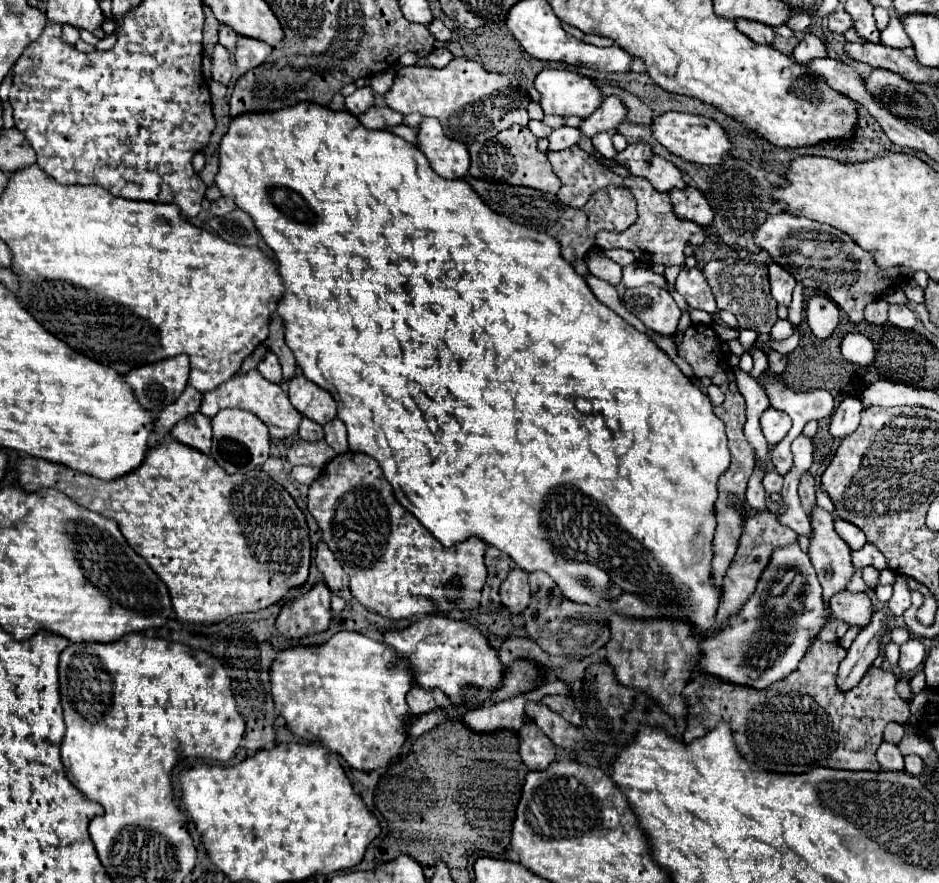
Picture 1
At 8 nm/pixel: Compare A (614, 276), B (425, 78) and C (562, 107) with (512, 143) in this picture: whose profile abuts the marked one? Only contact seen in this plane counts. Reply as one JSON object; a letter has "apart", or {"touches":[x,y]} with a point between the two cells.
{"A":"apart","B":{"touches":[498,133]},"C":"apart"}

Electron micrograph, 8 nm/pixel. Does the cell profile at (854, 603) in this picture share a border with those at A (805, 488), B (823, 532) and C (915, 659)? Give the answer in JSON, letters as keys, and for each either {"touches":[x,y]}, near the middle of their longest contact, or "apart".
{"A":"apart","B":{"touches":[835,592]},"C":"apart"}

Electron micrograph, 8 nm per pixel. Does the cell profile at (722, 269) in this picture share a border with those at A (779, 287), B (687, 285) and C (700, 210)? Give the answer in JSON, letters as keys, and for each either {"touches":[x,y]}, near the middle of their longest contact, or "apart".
{"A":{"touches":[769,285]},"B":{"touches":[710,289]},"C":"apart"}

